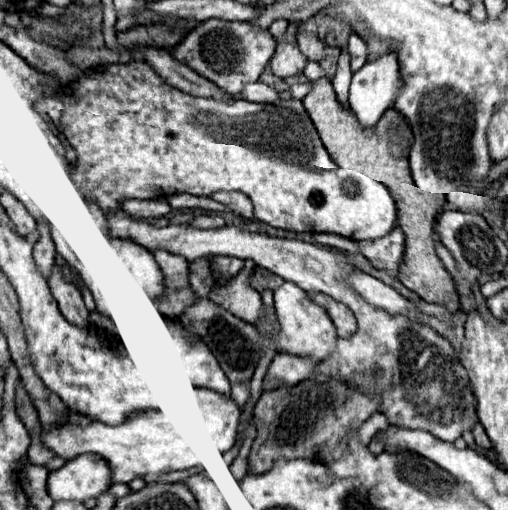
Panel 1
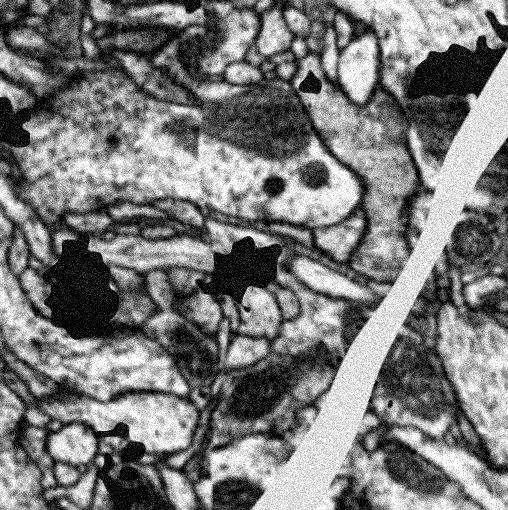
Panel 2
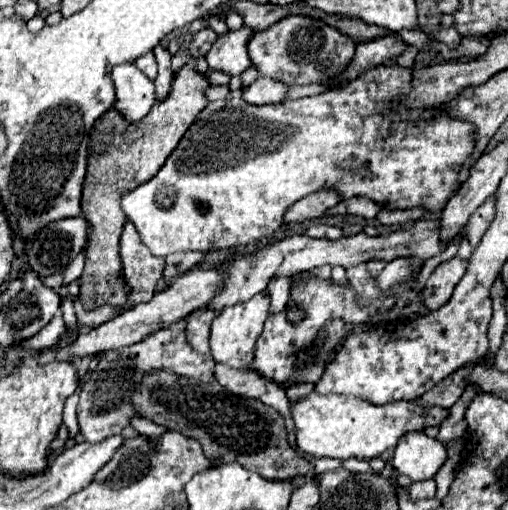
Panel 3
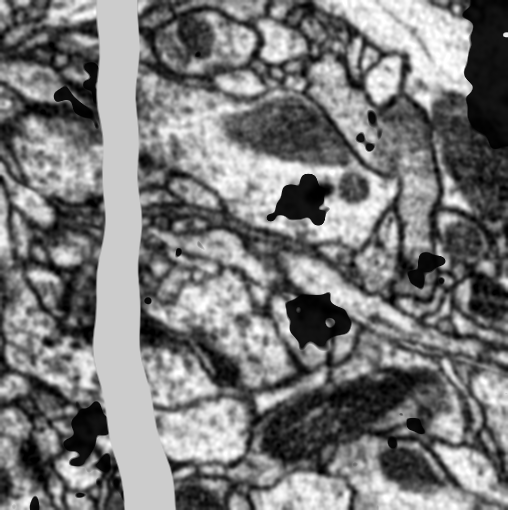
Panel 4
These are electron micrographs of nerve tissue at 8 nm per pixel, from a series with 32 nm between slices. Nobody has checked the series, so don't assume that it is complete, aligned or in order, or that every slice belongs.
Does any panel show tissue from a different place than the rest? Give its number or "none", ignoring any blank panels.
none

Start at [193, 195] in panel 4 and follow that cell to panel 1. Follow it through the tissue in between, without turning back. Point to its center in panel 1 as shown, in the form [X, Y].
[236, 200]

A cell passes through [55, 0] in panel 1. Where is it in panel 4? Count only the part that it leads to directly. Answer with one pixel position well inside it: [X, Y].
[20, 0]

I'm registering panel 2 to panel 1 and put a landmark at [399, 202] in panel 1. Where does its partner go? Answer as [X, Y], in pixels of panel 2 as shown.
[365, 186]

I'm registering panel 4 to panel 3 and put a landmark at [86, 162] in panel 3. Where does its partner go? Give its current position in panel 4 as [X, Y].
[432, 153]

